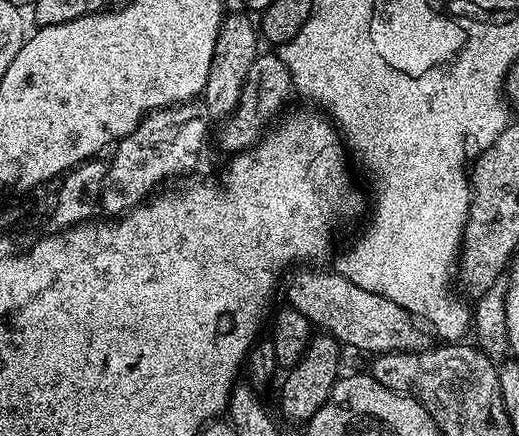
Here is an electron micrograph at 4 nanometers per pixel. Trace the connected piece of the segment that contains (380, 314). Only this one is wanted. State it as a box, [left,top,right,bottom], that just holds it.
[285,269,430,357]

